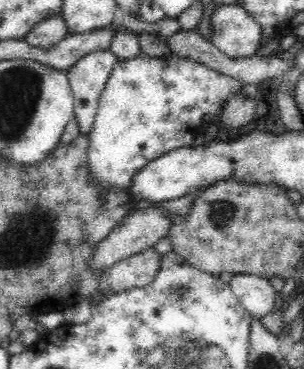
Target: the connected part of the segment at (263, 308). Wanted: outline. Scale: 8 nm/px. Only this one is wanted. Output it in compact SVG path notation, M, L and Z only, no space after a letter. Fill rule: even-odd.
M233 274L228 277L235 298L252 318L264 317L274 309L274 295L277 291L268 280L246 274Z

